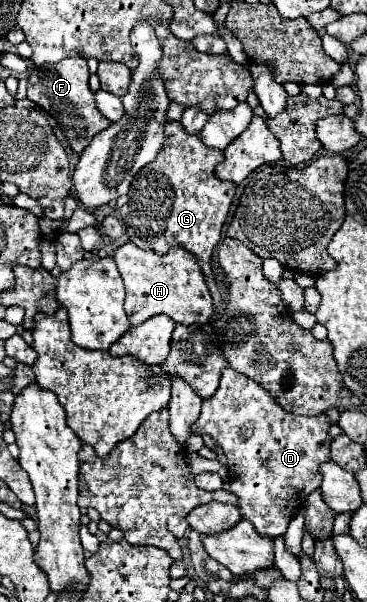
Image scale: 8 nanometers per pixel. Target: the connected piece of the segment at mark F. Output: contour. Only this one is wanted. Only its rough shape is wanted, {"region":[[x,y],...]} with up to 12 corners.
{"region":[[81,54],[31,72],[27,98],[81,154],[109,126]]}

